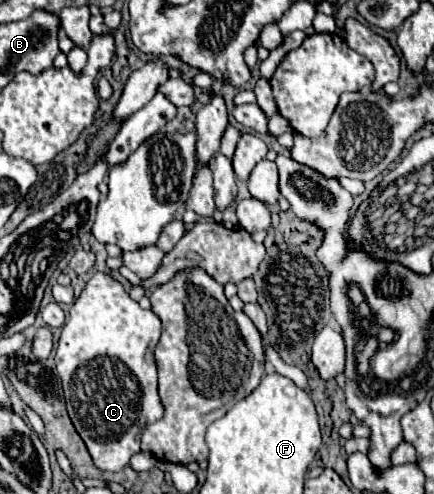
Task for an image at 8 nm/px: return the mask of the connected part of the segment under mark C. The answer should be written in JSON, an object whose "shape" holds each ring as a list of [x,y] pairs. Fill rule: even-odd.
{"shape":[[[95,272],[91,276],[91,280],[83,288],[81,296],[73,302],[73,306],[69,310],[69,320],[63,324],[63,332],[61,332],[61,338],[59,338],[59,346],[57,346],[57,354],[55,354],[55,364],[57,364],[57,372],[61,376],[61,384],[63,384],[65,400],[67,400],[69,418],[71,418],[75,430],[79,432],[79,436],[83,438],[83,442],[85,442],[85,446],[87,446],[87,450],[89,450],[95,466],[101,468],[101,470],[117,472],[117,470],[125,468],[129,464],[131,456],[137,454],[137,452],[141,452],[139,434],[143,432],[143,428],[147,426],[147,422],[157,422],[163,416],[163,402],[159,400],[159,392],[157,392],[157,366],[155,366],[155,360],[153,360],[153,350],[155,350],[155,344],[159,342],[159,336],[161,336],[161,320],[159,320],[159,316],[153,310],[143,310],[135,300],[129,298],[129,294],[123,290],[123,286],[117,280],[113,280],[111,276],[107,276],[103,272]]]}

